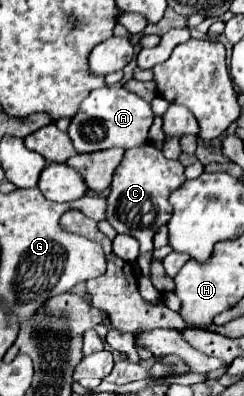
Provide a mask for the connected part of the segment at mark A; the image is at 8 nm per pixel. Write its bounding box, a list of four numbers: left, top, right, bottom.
[67,85,153,153]

